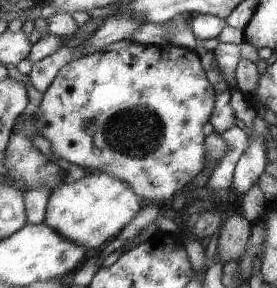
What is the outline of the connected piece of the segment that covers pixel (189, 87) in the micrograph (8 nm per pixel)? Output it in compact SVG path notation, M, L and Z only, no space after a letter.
M131 43L131 46L127 49L122 48L112 52L94 52L64 65L44 93L42 103L38 107L38 113L33 115L34 123L32 125L35 125L39 131L36 135L42 135L50 141L52 153L57 159L62 158L68 163L84 168L86 171L95 169L98 172L111 174L112 177L118 177L122 181L130 183L136 193L147 203L158 204L168 201L168 199L171 199L170 197L177 197L204 169L204 133L202 133L202 127L204 127L206 121L210 121L210 115L213 115L214 99L216 99L214 87L206 79L204 67L202 67L200 57L196 55L195 51L178 46Z

